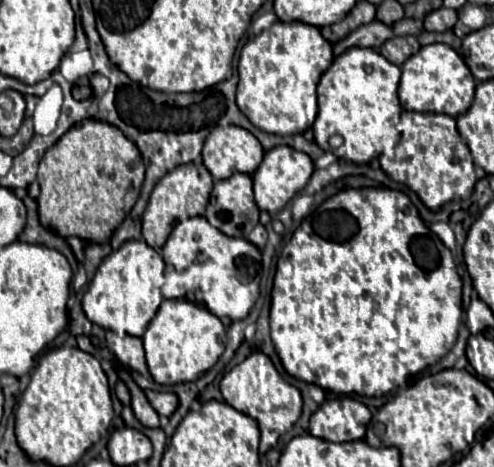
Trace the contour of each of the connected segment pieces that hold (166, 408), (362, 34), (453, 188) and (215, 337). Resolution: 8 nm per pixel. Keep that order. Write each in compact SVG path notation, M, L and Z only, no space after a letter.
M146 389L144 391L150 405L156 409L158 415L165 417L171 416L179 405L179 400L176 394L166 391L153 391L152 389Z
M376 19L374 23L368 23L366 27L358 27L358 31L352 31L350 35L346 35L338 43L334 43L334 55L340 55L350 47L380 49L382 43L388 41L392 35L394 35L392 27L388 27L384 23L378 23L378 19Z
M402 113L402 139L394 149L392 159L382 155L380 165L394 181L406 183L418 193L422 203L436 211L448 201L466 199L476 185L476 169L464 139L458 135L456 119L444 113Z
M164 299L156 317L142 335L142 341L152 379L162 385L174 385L196 381L218 361L224 353L226 329L222 321L202 305L184 299Z

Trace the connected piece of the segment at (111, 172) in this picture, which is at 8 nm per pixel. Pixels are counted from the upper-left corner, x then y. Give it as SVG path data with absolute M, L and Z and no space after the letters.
M82 119L74 127L70 127L42 157L38 169L38 183L40 183L40 197L38 197L38 213L40 223L54 231L60 237L80 237L92 243L108 243L114 229L124 221L124 217L132 211L140 187L144 181L144 161L134 141L130 141L118 127L96 121L96 119Z

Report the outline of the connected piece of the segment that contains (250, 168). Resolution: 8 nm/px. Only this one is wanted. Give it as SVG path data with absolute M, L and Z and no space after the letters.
M214 127L204 143L202 157L214 179L228 179L234 173L254 173L262 163L264 149L242 127Z

